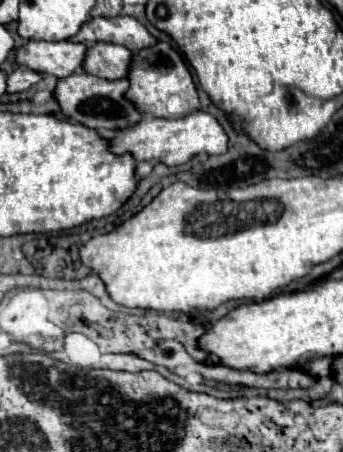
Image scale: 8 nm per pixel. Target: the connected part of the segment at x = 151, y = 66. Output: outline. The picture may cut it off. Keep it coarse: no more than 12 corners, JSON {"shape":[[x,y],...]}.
{"shape":[[159,42],[133,54],[127,98],[145,118],[199,110],[191,72]]}

